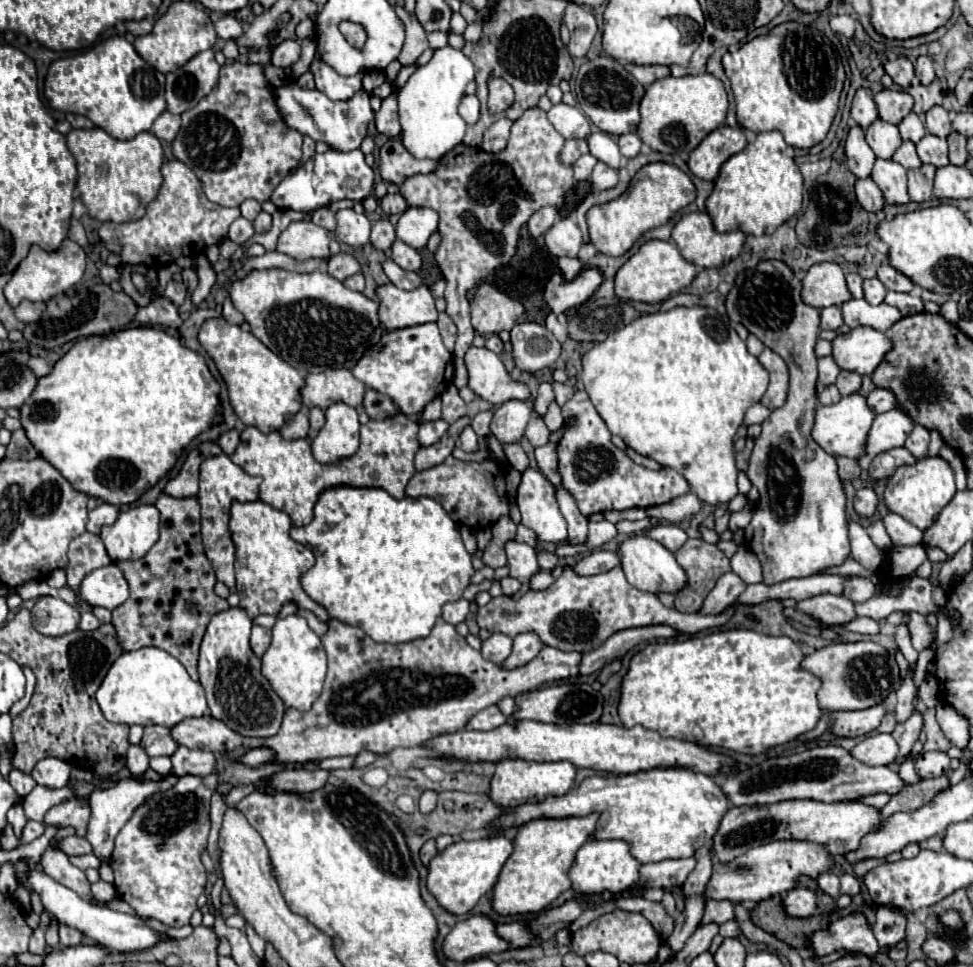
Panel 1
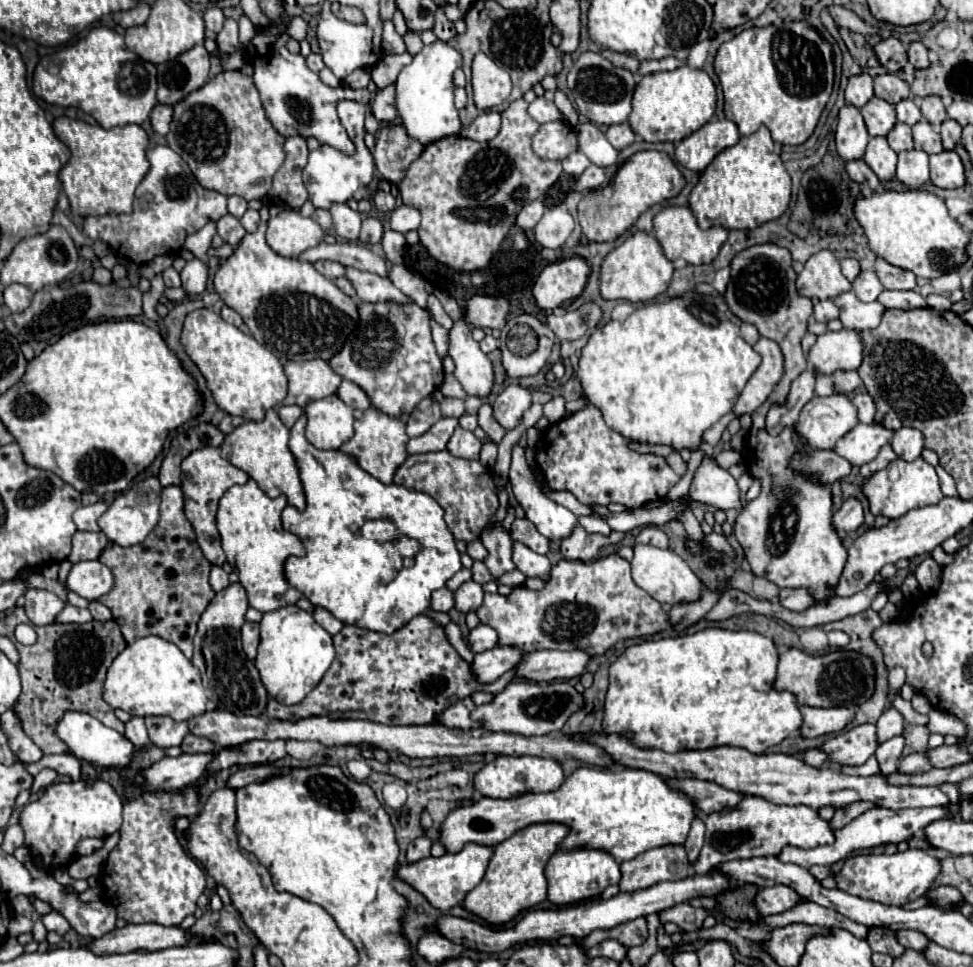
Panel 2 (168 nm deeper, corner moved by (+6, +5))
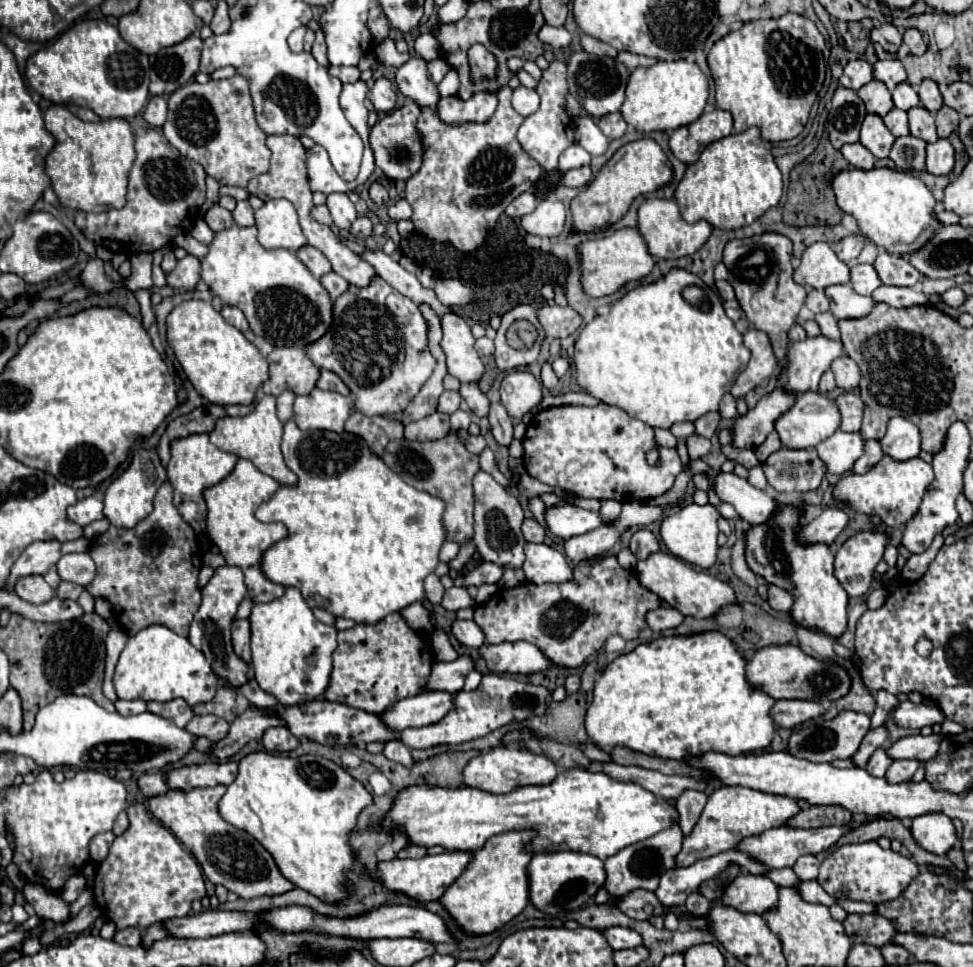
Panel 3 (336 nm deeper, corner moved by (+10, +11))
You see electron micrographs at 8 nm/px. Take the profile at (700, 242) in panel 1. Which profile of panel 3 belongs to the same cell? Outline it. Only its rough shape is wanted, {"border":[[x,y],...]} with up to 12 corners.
{"border":[[645,200],[639,232],[655,258],[695,254],[711,236],[675,200]]}

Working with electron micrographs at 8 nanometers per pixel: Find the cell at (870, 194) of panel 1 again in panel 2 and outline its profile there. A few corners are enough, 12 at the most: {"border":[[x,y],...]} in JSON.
{"border":[[849,160],[847,174],[863,184],[865,190],[877,190],[879,178],[865,160]]}

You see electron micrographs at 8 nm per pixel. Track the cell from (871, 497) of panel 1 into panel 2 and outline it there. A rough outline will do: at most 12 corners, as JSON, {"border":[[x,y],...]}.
{"border":[[849,498],[833,514],[839,534],[857,530],[863,524],[863,506]]}

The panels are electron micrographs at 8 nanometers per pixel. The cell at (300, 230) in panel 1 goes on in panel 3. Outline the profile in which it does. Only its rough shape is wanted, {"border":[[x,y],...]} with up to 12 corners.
{"border":[[289,200],[255,212],[259,244],[297,252],[307,244]]}

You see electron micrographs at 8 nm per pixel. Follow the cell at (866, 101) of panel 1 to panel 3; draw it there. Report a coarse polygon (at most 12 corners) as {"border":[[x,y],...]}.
{"border":[[853,60],[843,70],[841,86],[857,92],[873,80],[873,66]]}

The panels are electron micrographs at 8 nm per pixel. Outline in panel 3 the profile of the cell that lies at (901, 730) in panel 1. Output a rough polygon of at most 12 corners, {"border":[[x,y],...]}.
{"border":[[881,746],[871,754],[865,770],[885,776],[893,760]]}

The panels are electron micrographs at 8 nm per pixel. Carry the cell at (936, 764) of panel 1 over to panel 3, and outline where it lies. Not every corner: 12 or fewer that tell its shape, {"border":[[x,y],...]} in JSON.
{"border":[[893,760],[885,778],[911,780],[919,760]]}

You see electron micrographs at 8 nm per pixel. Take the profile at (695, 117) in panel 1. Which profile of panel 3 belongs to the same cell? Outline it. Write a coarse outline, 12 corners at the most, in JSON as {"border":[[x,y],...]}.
{"border":[[695,62],[629,76],[621,114],[649,134],[695,122],[709,80]]}

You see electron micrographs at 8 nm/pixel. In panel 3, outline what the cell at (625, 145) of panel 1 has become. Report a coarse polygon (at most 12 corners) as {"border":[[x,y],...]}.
{"border":[[619,112],[599,118],[601,132],[609,138],[621,138],[627,124]]}

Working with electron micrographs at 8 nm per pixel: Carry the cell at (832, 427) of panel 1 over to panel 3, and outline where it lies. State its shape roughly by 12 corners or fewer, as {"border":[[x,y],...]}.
{"border":[[803,392],[775,422],[787,448],[815,448],[839,428],[839,406]]}

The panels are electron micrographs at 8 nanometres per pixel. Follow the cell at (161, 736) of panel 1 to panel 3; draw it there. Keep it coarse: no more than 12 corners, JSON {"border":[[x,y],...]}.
{"border":[[181,698],[149,702],[147,710],[185,728],[193,710]]}

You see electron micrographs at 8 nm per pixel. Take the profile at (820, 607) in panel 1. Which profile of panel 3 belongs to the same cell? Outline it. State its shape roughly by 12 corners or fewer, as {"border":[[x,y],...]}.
{"border":[[771,584],[769,606],[789,612],[793,596],[787,590]]}

